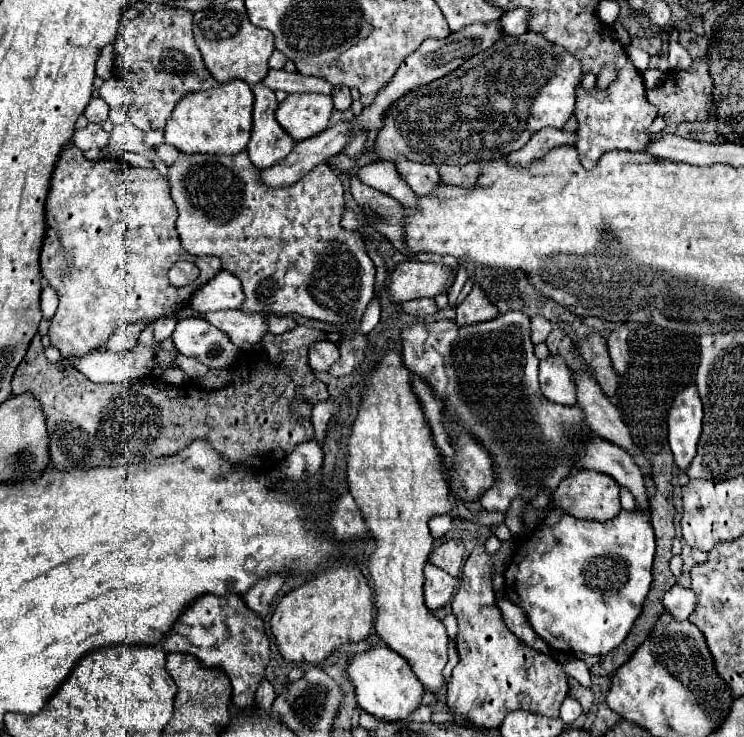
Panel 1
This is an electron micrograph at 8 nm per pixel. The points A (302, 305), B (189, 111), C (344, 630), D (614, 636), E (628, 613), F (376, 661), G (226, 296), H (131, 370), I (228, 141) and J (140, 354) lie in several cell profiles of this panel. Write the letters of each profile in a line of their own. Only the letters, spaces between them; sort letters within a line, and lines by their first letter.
A
B I
C
D E
F
G
H J

